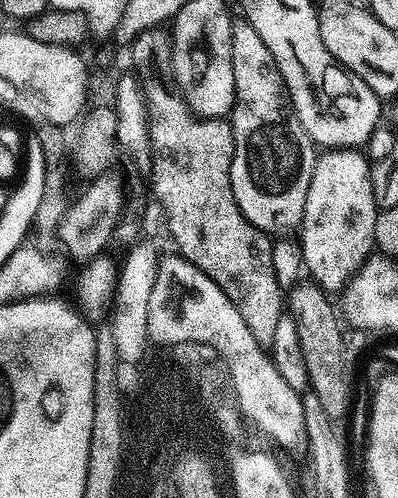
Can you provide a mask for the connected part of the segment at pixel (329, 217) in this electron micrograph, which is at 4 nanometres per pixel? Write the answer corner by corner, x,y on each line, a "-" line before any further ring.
357,148
332,149
317,158
312,171
300,224
302,264
314,276
313,284
327,291
341,290
375,248
374,228
380,210
372,195
371,168

